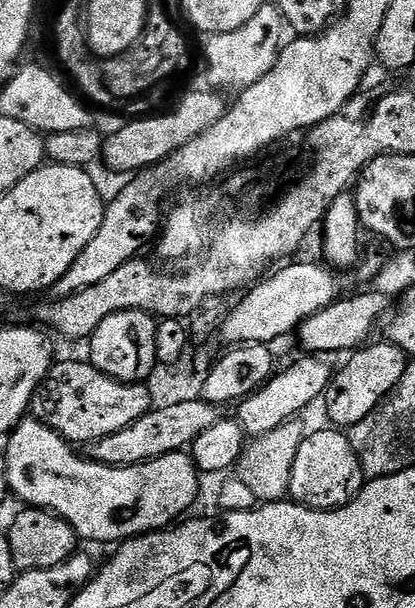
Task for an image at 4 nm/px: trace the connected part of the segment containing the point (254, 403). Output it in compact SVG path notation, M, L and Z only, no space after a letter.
M322 357L302 358L306 359L300 359L284 371L271 375L258 390L237 404L236 418L250 439L258 439L264 433L272 433L272 429L280 429L286 420L301 416L305 407L312 406L317 399L319 402L325 396L330 388L332 367Z

